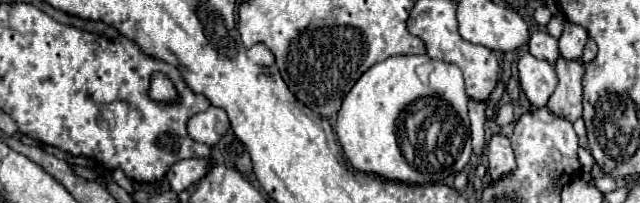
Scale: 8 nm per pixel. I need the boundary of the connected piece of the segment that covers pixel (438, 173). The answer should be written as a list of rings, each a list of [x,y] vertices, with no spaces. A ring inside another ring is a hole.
[[[392,55],[376,65],[372,65],[358,81],[356,85],[350,89],[350,93],[344,97],[344,103],[338,111],[338,121],[336,121],[336,135],[338,135],[338,141],[344,149],[344,155],[346,159],[350,161],[350,165],[362,173],[374,173],[374,175],[380,175],[384,179],[390,179],[390,181],[402,181],[402,183],[414,183],[414,185],[426,185],[426,183],[436,183],[436,181],[442,181],[444,177],[448,175],[454,175],[454,173],[460,173],[466,163],[470,161],[470,155],[472,155],[472,145],[470,145],[470,119],[468,119],[468,95],[464,91],[464,79],[462,79],[462,71],[456,67],[456,65],[450,65],[450,63],[444,63],[444,61],[436,61],[436,59],[430,59],[428,55]],[[438,115],[438,119],[442,121],[442,131],[438,135],[438,149],[442,151],[442,159],[432,159],[422,145],[420,145],[420,139],[418,139],[418,131],[420,131],[420,125],[424,119],[430,119]]]

